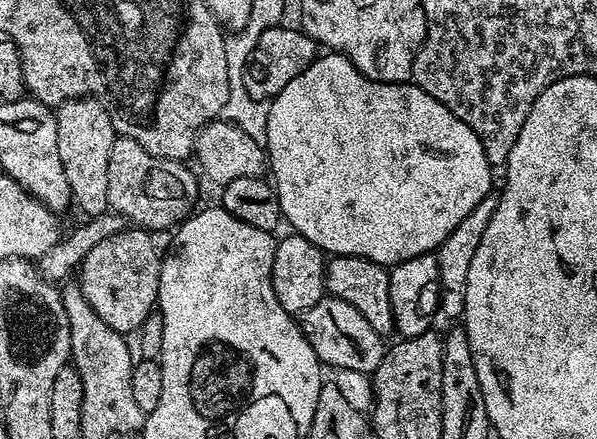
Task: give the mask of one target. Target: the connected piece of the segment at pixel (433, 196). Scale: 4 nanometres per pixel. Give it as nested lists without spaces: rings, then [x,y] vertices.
[[[334,53],[320,54],[311,62],[281,93],[270,100],[268,109],[268,129],[269,137],[268,149],[271,150],[273,163],[269,167],[270,173],[275,174],[273,186],[275,196],[279,199],[279,210],[282,218],[291,222],[290,230],[294,234],[305,237],[313,241],[328,256],[356,255],[362,259],[368,259],[374,263],[380,263],[382,267],[392,268],[397,263],[404,263],[410,259],[415,259],[418,255],[426,255],[434,252],[481,205],[481,201],[487,195],[492,194],[491,188],[491,164],[485,157],[485,149],[481,141],[475,138],[473,129],[465,125],[465,121],[453,114],[441,101],[429,97],[421,88],[406,83],[379,83],[376,79],[365,77],[355,66],[353,66],[344,55]]]

